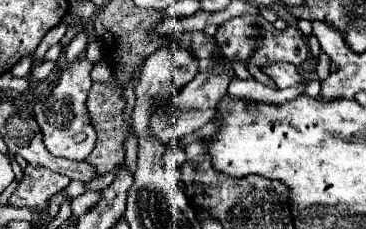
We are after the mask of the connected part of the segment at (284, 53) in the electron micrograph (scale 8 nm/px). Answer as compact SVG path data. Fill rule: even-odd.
M239 16L231 18L229 22L221 24L215 32L215 40L219 48L223 48L223 54L229 60L243 60L253 64L267 64L267 60L281 60L295 66L301 66L309 58L309 46L305 36L289 26L285 30L275 30L271 22L267 22L263 16Z

